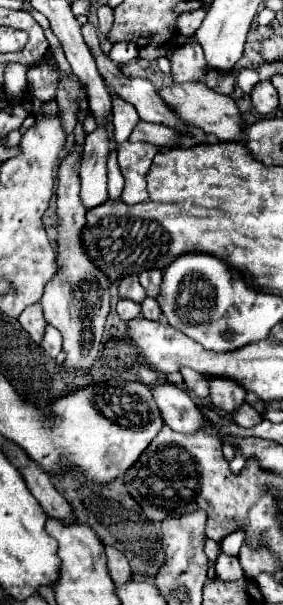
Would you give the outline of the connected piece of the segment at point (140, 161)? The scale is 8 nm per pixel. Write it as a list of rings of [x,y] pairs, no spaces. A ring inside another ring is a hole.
[[[124,142],[118,146],[118,164],[124,174],[126,186],[122,190],[122,200],[126,204],[136,204],[146,198],[146,172],[150,170],[152,158],[160,146],[154,144],[132,144]]]

